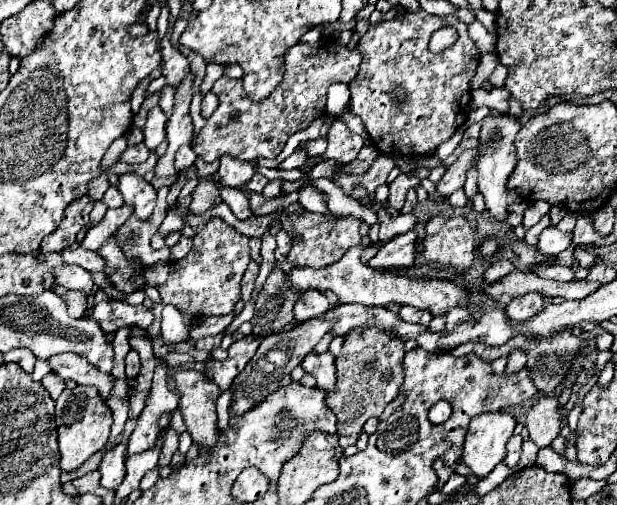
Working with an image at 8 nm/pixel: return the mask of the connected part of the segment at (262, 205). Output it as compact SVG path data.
M298 192L281 193L278 197L265 199L262 194L250 194L250 208L255 216L275 211L285 211L289 204L298 200Z

